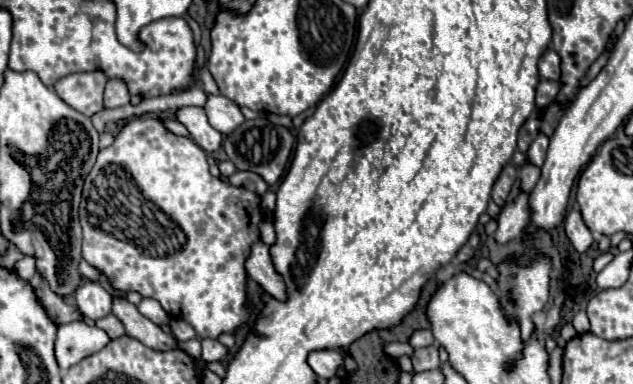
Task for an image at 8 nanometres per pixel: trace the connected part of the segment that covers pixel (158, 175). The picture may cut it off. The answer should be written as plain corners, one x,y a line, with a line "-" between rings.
136,120
136,122
130,122
130,124
126,124
122,128
120,136
114,140
112,146
108,146
106,150
100,150
94,168
88,174
86,182
84,182
82,204
80,204
82,258
90,266
94,266
100,274
104,274
110,280
110,286
116,292
122,292
122,294
138,292
142,298
154,298
154,300
158,300
162,304
162,308
168,314
188,322
196,330
196,338
198,340
204,340
204,338
218,340
220,334
234,334
238,328
246,326
248,320
250,320
252,308
246,308
248,306
248,290
246,290
244,262
248,260
248,250
252,250
252,246
260,240
260,222
262,222
262,210
260,210
260,196
256,192
244,190
242,186
232,186
224,178
214,178
208,172
206,152
200,146
196,146
190,138
182,138
182,136
176,136
176,134
168,132
160,124
160,120

